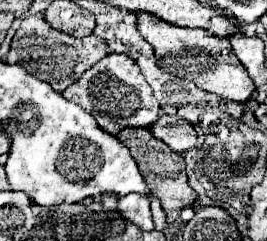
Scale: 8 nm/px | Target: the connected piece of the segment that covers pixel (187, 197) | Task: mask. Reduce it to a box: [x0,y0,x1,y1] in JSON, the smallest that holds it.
[117,128,195,212]

